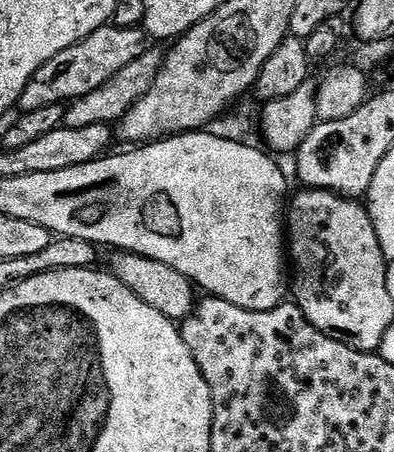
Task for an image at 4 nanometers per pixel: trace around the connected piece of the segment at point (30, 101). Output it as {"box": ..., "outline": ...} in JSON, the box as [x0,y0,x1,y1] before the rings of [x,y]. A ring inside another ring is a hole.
{"box":[19,25,147,114],"outline":[[[103,25],[95,32],[91,32],[91,36],[59,52],[59,56],[47,60],[47,64],[43,64],[43,68],[39,68],[35,76],[31,76],[27,88],[23,88],[21,93],[19,109],[22,114],[26,114],[35,112],[38,108],[60,106],[72,102],[79,96],[87,96],[87,92],[103,88],[103,84],[107,84],[111,76],[123,72],[127,64],[135,64],[135,60],[139,60],[139,56],[143,56],[146,49],[147,34],[144,29]]]}

